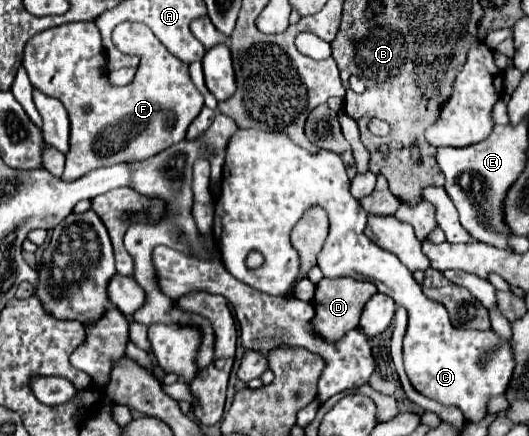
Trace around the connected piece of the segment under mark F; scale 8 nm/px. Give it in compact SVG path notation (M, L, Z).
M70 22L68 26L62 24L36 34L34 38L28 40L24 48L22 66L26 68L34 88L44 92L46 96L58 98L68 110L72 130L70 130L70 150L66 154L66 170L62 174L62 180L78 180L94 168L102 168L118 162L146 160L162 152L164 148L182 142L188 126L204 106L202 94L196 90L196 86L190 80L188 64L182 64L182 60L178 60L162 44L158 44L156 36L152 36L152 66L148 64L140 66L132 82L114 88L108 81L106 52L94 22Z

